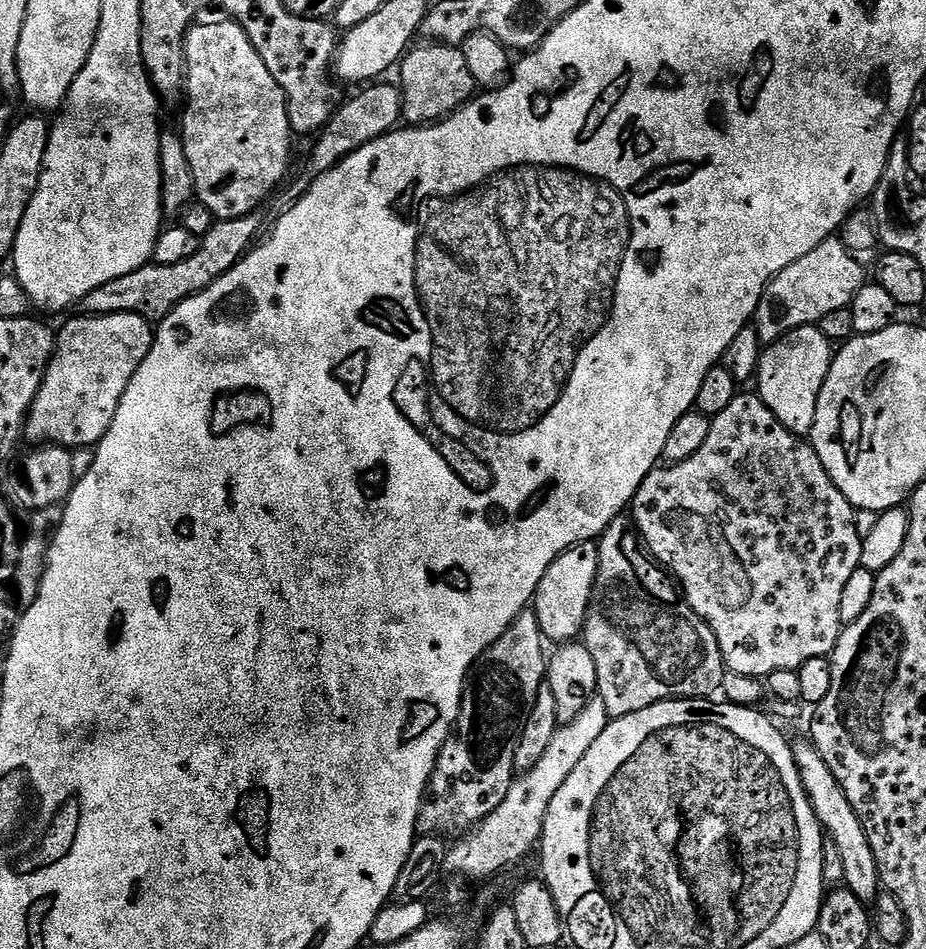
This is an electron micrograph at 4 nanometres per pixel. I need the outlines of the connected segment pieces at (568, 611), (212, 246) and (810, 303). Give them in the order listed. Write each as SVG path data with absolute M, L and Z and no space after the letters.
M592 542L574 545L546 570L534 597L534 611L549 641L572 642L583 633L593 607L592 591L597 591L601 576L600 550Z
M256 214L240 216L234 221L234 226L214 226L205 236L200 237L198 250L194 250L194 254L190 254L190 258L182 258L182 262L173 264L149 262L130 274L122 274L122 278L114 278L114 282L106 282L106 286L98 286L98 290L90 290L90 294L86 294L86 298L82 302L83 311L89 316L133 312L144 316L150 322L165 320L186 298L206 290L222 274L229 272L243 258L244 253L253 247L254 241L261 235L258 217L259 215Z
M828 237L810 254L780 271L768 284L756 307L754 327L761 343L775 344L796 328L817 325L831 311L851 307L852 300L868 278L853 256L843 239Z

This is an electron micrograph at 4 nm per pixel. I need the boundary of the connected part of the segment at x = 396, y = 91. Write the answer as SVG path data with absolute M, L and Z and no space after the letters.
M372 82L361 87L359 89L361 92L353 100L345 99L341 103L339 110L331 116L327 126L321 129L318 134L317 139L319 140L313 148L308 162L308 170L311 174L296 179L292 184L290 182L276 197L271 199L270 205L272 204L272 208L270 212L273 215L272 217L278 218L287 213L308 192L313 177L328 173L330 169L336 168L354 150L360 149L362 145L369 144L378 137L393 131L401 123L404 114L403 91L395 83L393 83L394 85L380 83L384 82Z

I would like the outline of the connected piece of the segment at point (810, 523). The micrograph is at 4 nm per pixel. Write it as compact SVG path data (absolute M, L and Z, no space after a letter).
M738 394L734 402L730 402L730 406L722 410L722 414L711 417L711 421L710 438L702 442L702 450L698 450L698 454L677 464L653 468L636 491L636 497L632 499L630 512L645 544L648 545L649 553L671 575L673 572L680 579L680 584L684 587L683 599L715 630L727 671L766 678L778 670L798 670L815 656L831 657L842 631L840 611L846 582L850 582L850 574L854 574L854 570L861 568L860 559L864 542L858 534L856 525L857 509L852 507L852 503L842 494L842 490L834 486L826 466L822 466L822 458L818 458L811 443L805 437L797 436L788 430L775 416L774 410L758 394L752 396Z

